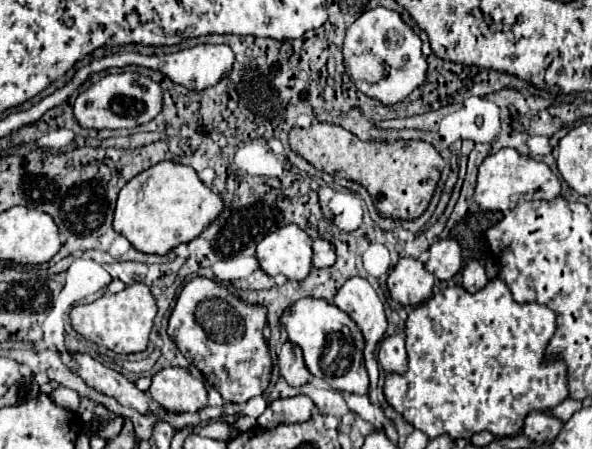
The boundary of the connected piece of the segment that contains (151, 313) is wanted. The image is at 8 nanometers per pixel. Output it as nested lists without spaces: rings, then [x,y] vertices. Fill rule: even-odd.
[[[136,282],[132,286],[126,286],[118,294],[106,292],[92,304],[74,306],[70,312],[70,324],[80,336],[90,342],[96,342],[98,346],[106,346],[108,350],[114,350],[118,354],[132,354],[142,352],[146,348],[156,310],[156,300],[150,294],[148,286]]]

